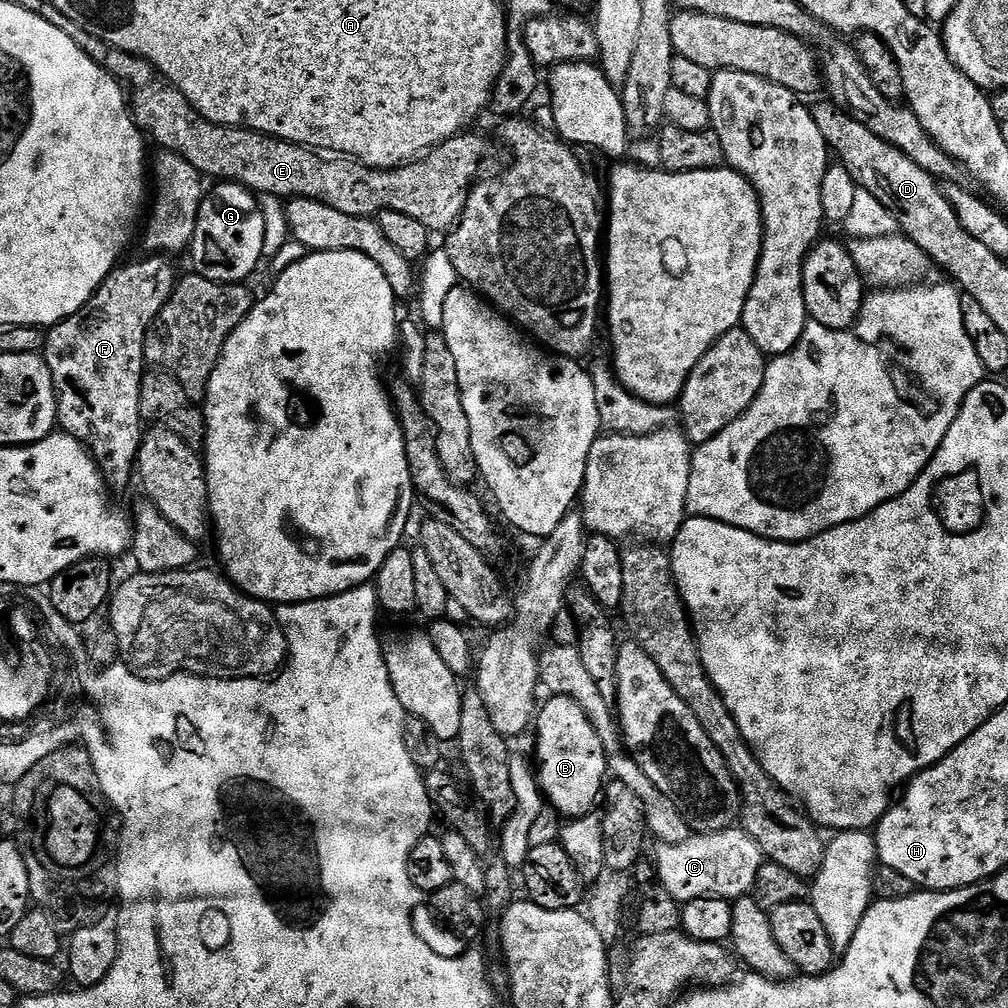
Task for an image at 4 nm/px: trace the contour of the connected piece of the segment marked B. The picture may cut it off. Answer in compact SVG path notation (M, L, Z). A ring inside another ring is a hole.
M549 695L547 699L548 701L546 701L545 704L543 701L542 707L539 709L538 715L534 721L534 733L536 732L536 762L534 758L534 764L536 768L537 766L540 767L540 774L538 773L540 789L546 797L547 803L551 805L551 807L556 808L561 817L575 818L577 816L587 816L593 811L593 809L595 809L592 807L595 806L596 799L598 799L599 796L601 799L602 793L605 791L606 781L609 779L610 776L608 770L608 755L604 752L604 747L602 746L602 742L600 741L600 736L596 733L595 726L592 725L592 719L588 717L588 715L586 714L586 710L580 705L579 702L577 702L577 700L572 700L569 696L554 695Z

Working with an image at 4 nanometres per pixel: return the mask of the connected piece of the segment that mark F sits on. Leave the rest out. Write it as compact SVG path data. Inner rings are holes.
M148 254L145 257L145 260L136 260L133 264L124 262L113 268L78 314L47 329L42 349L44 361L52 372L59 427L84 443L96 457L113 489L126 487L132 476L134 480L140 442L146 431L146 420L140 411L140 383L146 375L144 343L148 329L158 318L162 306L166 306L178 279L178 271L167 255Z

